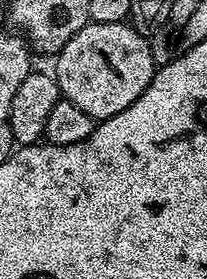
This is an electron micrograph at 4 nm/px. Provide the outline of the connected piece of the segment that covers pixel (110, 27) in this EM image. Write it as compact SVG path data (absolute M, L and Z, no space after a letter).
M88 22L54 57L53 75L62 99L73 102L98 122L121 114L149 86L157 65L148 37L137 34L130 23L93 24Z

